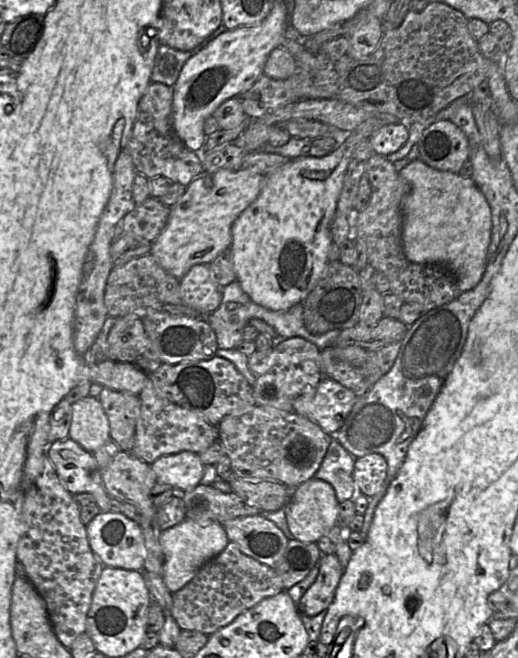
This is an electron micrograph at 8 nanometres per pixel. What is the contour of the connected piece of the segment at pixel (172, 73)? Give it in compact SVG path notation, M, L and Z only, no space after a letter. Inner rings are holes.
M160 44L150 75L151 82L173 86L186 61L192 57L190 51L182 51Z

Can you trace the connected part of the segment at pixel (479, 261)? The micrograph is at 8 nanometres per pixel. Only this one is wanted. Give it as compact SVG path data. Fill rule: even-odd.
M416 160L404 167L400 176L409 184L409 192L402 200L402 247L406 258L417 264L434 264L447 268L454 276L457 287L460 292L473 289L482 279L487 266L487 252L491 241L492 219L490 206L483 193L476 186L472 178L464 178L459 174L435 170L426 165L422 160Z

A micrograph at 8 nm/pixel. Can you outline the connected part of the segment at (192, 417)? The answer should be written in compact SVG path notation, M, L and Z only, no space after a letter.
M150 378L138 395L141 402L140 416L136 423L133 455L151 465L164 455L190 451L199 454L219 439L218 426L213 426L194 412L161 397Z

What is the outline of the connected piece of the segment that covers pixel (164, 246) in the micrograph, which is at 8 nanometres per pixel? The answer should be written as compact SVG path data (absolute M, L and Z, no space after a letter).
M244 168L236 171L219 169L214 173L207 173L204 171L200 176L189 183L184 194L172 207L170 207L167 224L151 243L150 254L166 272L178 279L181 279L194 265L209 264L222 251L231 246L232 224L258 197L262 183L262 175Z

